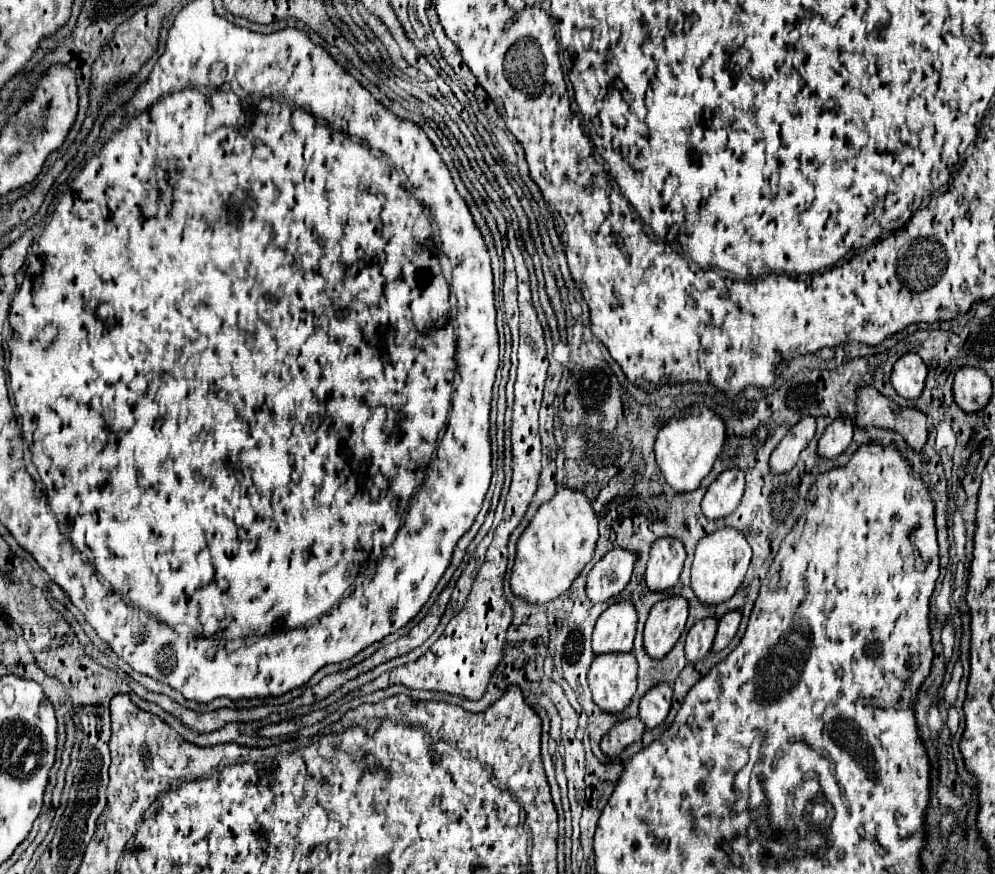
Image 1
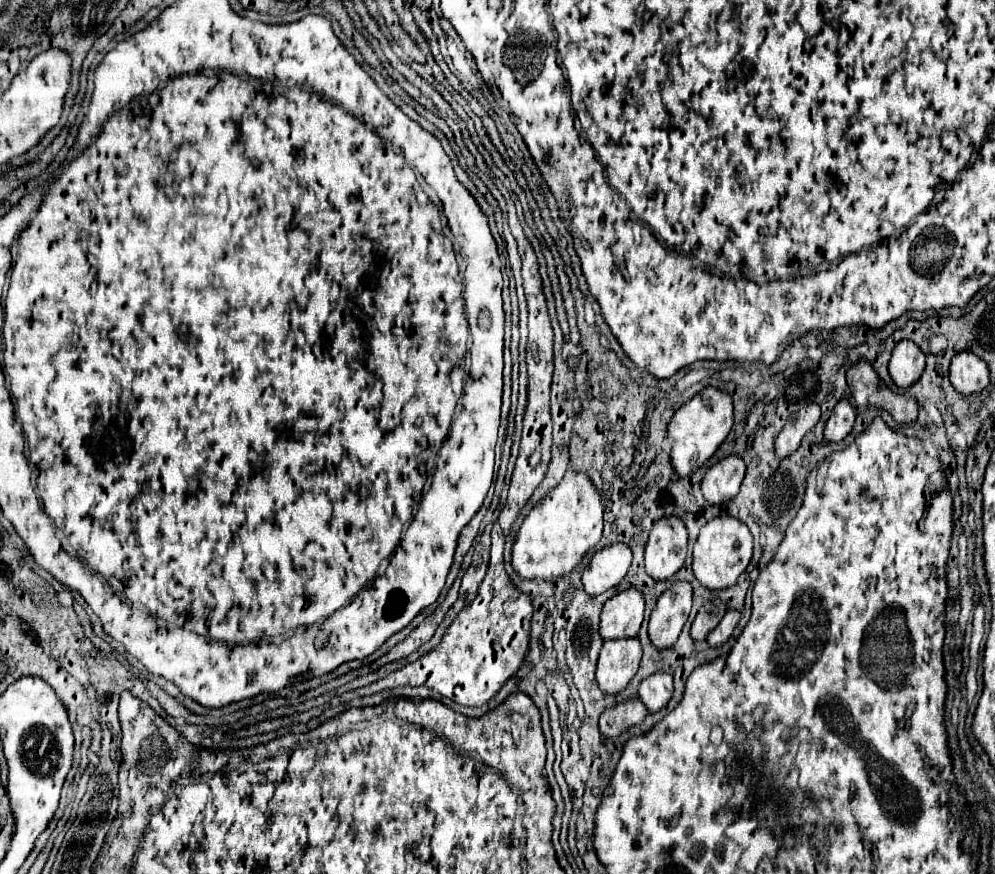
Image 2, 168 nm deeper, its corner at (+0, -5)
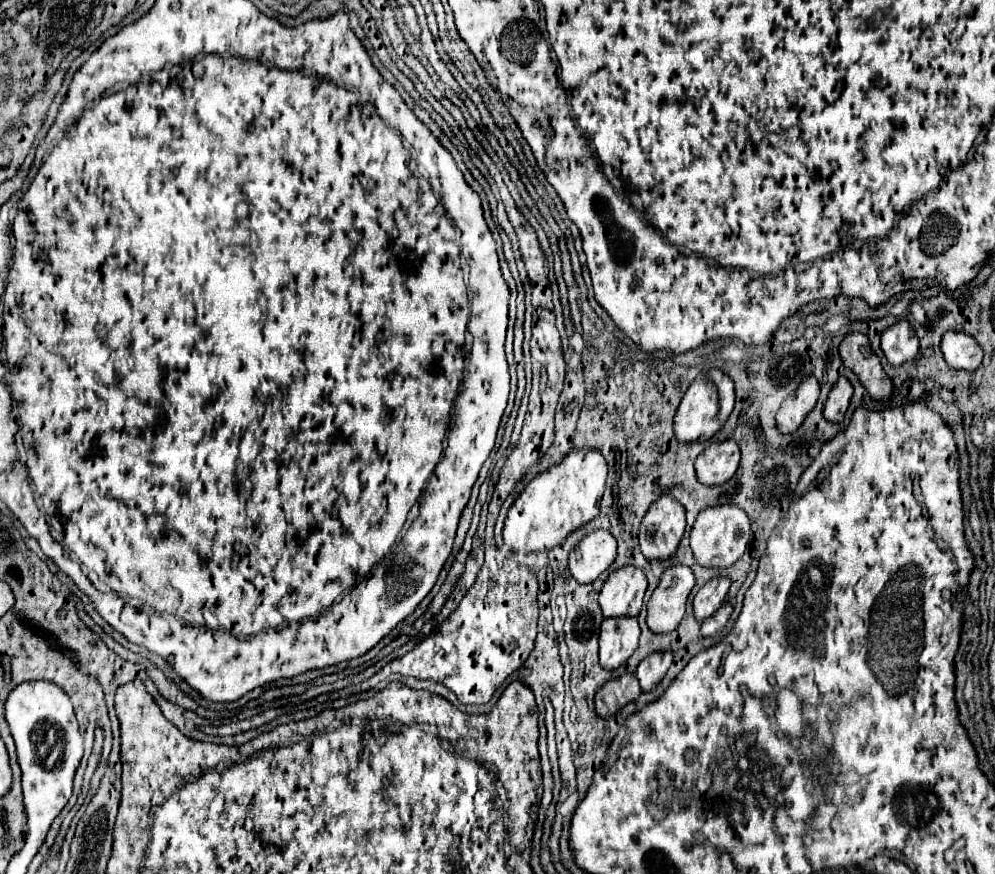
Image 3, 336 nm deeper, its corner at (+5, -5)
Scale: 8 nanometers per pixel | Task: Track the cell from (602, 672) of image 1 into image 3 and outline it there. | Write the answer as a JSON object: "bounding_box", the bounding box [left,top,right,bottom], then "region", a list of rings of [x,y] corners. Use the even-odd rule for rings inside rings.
{"bounding_box":[599,619,639,671],"region":[[[605,619],[599,635],[599,663],[613,671],[627,663],[639,641],[637,619]]]}

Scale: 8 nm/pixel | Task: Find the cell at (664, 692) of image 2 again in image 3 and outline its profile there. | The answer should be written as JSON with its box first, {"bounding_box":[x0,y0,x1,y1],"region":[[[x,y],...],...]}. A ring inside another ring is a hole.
{"bounding_box":[635,655,673,691],"region":[[[649,655],[649,659],[643,659],[635,671],[641,691],[653,691],[657,683],[665,677],[667,669],[671,667],[671,661],[673,655]]]}

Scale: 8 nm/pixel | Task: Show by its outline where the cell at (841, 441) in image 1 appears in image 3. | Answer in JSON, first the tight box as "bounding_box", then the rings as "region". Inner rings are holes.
{"bounding_box":[823,377,853,425],"region":[[[841,377],[835,387],[831,389],[827,401],[825,401],[825,409],[823,409],[823,415],[829,423],[833,425],[839,425],[843,423],[843,417],[845,417],[845,411],[849,407],[849,401],[851,401],[851,395],[853,395],[853,387],[851,383]]]}

